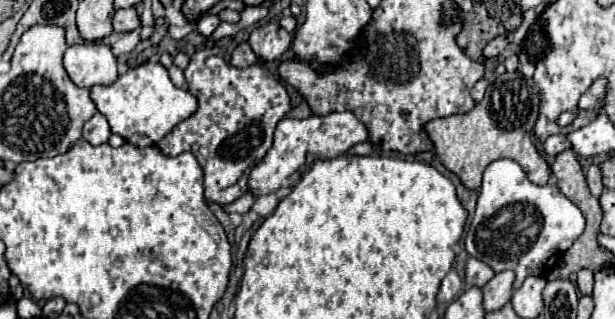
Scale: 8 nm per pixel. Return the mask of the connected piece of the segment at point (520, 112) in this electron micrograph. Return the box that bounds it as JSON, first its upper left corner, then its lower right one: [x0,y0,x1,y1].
[424,72,550,190]

